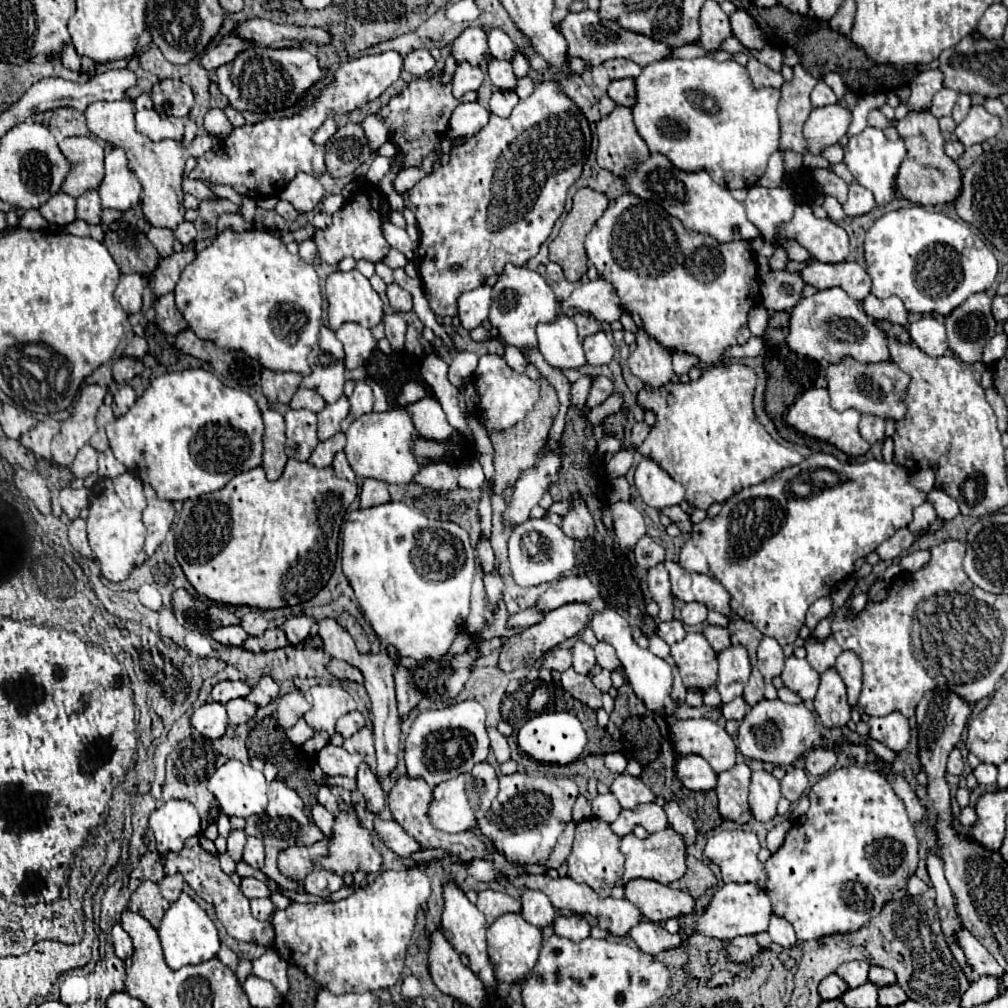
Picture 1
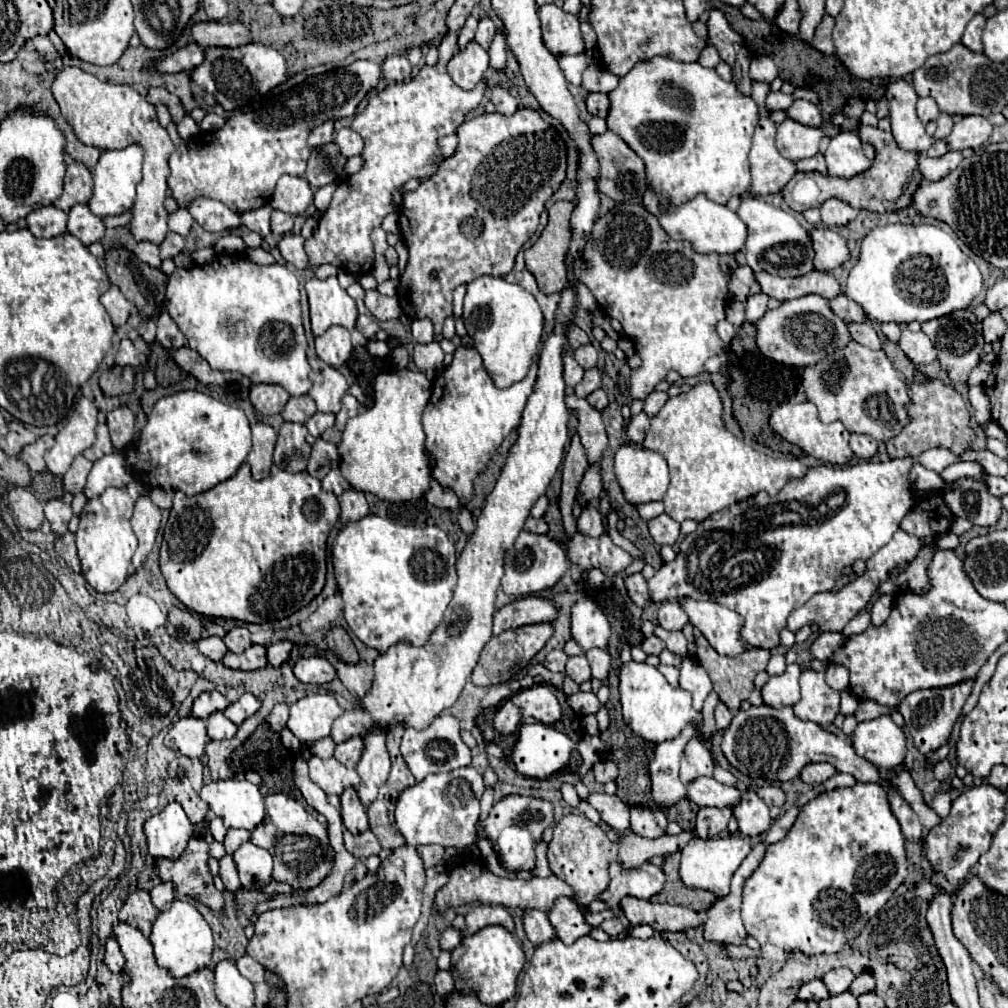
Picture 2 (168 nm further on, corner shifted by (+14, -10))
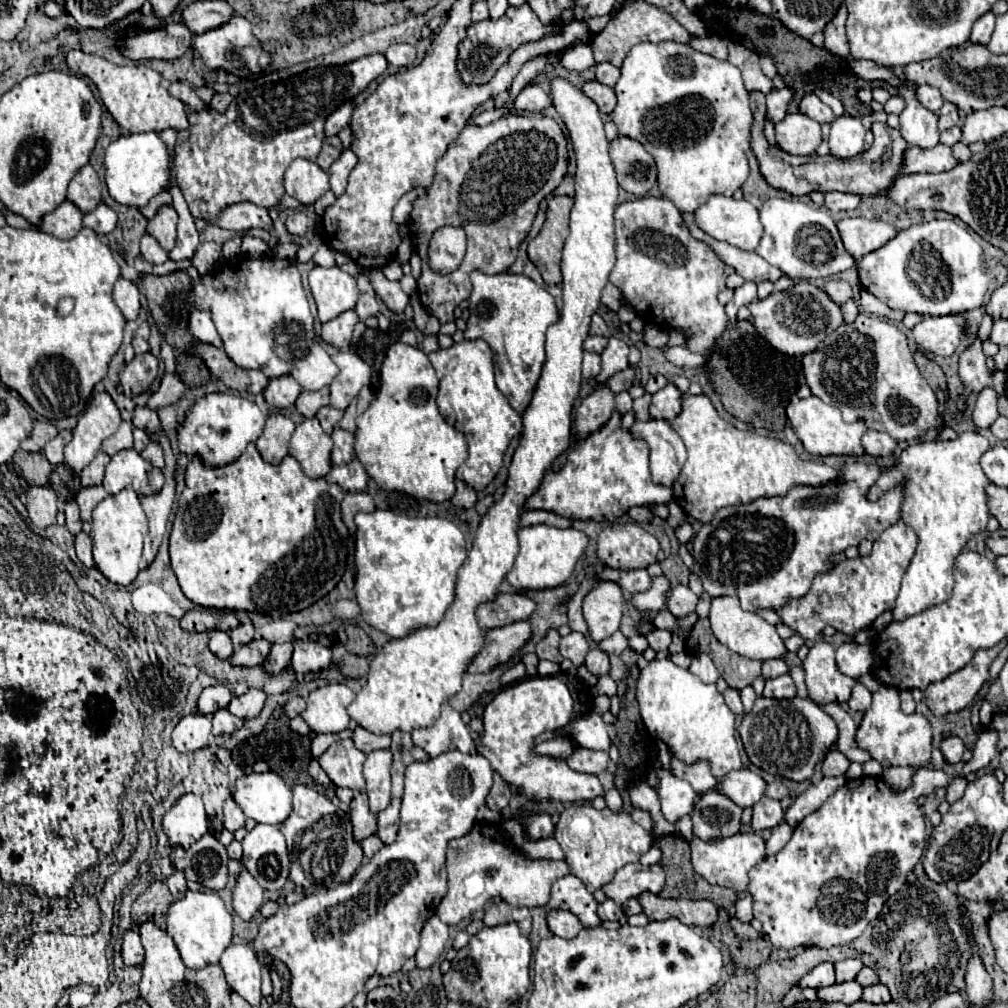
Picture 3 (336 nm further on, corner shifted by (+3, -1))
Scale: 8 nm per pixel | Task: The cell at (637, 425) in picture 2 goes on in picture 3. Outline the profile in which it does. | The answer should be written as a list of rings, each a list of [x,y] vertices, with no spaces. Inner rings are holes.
[[[668,384],[660,392],[652,394],[650,418],[656,420],[674,420],[680,412],[680,390],[674,384]]]

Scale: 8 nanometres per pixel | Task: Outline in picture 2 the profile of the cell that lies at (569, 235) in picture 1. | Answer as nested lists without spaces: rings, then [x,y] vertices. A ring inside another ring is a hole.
[[[555,201],[549,207],[549,223],[543,229],[541,237],[535,241],[533,247],[529,247],[525,251],[525,267],[527,271],[531,271],[537,279],[537,285],[543,293],[559,293],[565,285],[567,285],[567,267],[565,267],[565,255],[567,255],[567,247],[569,247],[569,239],[571,239],[571,231],[569,231],[569,217],[573,211],[573,203],[569,201]]]

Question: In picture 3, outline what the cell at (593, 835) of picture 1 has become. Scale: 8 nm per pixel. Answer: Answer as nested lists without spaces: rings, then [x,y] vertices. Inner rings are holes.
[[[592,804],[568,806],[556,824],[554,838],[558,840],[564,852],[564,860],[572,868],[572,874],[584,882],[588,892],[596,892],[598,888],[612,882],[618,868],[630,862],[638,862],[642,854],[646,854],[654,844],[652,834],[640,824],[632,822],[626,812],[614,814],[608,808],[596,810]]]

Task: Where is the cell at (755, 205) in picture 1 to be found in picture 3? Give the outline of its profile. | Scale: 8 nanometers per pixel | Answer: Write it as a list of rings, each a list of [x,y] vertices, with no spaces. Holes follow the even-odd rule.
[[[768,198],[760,208],[764,236],[756,248],[764,260],[780,268],[792,280],[824,278],[854,266],[854,258],[844,250],[834,220],[826,210],[812,208],[798,200]]]

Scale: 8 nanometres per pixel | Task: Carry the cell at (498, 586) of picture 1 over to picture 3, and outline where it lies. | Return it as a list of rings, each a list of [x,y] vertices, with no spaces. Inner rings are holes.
[[[560,76],[550,80],[550,90],[552,104],[568,128],[578,160],[570,236],[566,238],[562,252],[564,308],[560,312],[560,320],[550,326],[546,334],[546,362],[532,402],[524,412],[522,440],[508,468],[504,496],[488,508],[478,526],[472,550],[458,570],[452,606],[446,610],[436,628],[416,628],[404,638],[384,644],[384,648],[370,662],[366,686],[348,706],[348,716],[356,720],[358,726],[374,734],[392,734],[394,730],[412,732],[414,728],[432,726],[432,722],[440,716],[440,706],[460,692],[462,678],[472,664],[472,658],[476,658],[484,646],[486,630],[478,624],[476,606],[496,598],[502,580],[514,566],[516,554],[520,552],[518,530],[526,500],[540,488],[554,460],[566,452],[572,442],[572,408],[582,382],[582,344],[588,338],[590,318],[600,306],[600,292],[606,286],[616,260],[612,214],[618,202],[618,182],[608,156],[608,140],[604,136],[604,124],[596,102],[592,102],[570,80]]]

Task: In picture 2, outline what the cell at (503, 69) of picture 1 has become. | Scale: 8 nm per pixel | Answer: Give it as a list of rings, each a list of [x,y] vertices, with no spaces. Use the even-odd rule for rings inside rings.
[[[493,87],[493,89],[491,89],[491,101],[493,101],[493,105],[497,107],[497,111],[503,113],[503,115],[513,115],[513,113],[519,109],[517,97],[513,97],[507,89]]]

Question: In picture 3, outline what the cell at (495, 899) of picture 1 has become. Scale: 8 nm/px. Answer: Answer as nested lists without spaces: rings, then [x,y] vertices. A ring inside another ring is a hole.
[[[494,900],[484,912],[484,924],[498,926],[508,922],[516,922],[518,926],[526,926],[530,922],[530,928],[532,928],[532,918],[528,914],[528,908],[516,908],[506,904],[504,900]]]

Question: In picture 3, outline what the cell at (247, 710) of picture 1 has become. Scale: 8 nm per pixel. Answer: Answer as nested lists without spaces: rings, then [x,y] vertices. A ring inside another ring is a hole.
[[[218,710],[218,712],[214,714],[212,724],[214,724],[212,734],[218,736],[218,734],[230,734],[230,732],[238,730],[240,726],[244,726],[244,720],[238,718],[238,716],[234,716],[234,714],[230,714],[228,710]]]

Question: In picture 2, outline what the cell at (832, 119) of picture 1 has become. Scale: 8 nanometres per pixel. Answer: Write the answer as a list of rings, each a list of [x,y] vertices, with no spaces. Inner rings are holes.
[[[785,119],[777,127],[775,147],[785,159],[797,163],[799,159],[813,157],[819,151],[821,137],[823,137],[823,129],[807,127],[793,119]]]

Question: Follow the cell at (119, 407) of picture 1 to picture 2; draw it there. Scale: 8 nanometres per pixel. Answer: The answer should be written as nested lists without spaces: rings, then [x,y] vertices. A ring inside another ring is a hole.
[[[117,407],[107,415],[107,427],[115,449],[123,449],[131,443],[135,431],[135,415],[129,407]]]

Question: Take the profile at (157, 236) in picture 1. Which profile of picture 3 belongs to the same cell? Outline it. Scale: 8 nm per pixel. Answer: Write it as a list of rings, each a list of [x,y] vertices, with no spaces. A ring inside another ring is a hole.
[[[146,234],[140,242],[140,250],[142,256],[150,262],[150,264],[164,264],[168,260],[168,250],[164,250],[160,246],[160,242],[156,242],[156,238],[152,238],[150,234]]]

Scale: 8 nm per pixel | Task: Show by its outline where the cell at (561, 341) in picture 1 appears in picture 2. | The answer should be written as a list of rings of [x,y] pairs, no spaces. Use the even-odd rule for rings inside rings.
[[[567,351],[565,353],[565,383],[567,383],[567,387],[575,387],[581,379],[583,379],[583,369],[581,369],[581,365],[573,359],[573,353],[571,351]]]

